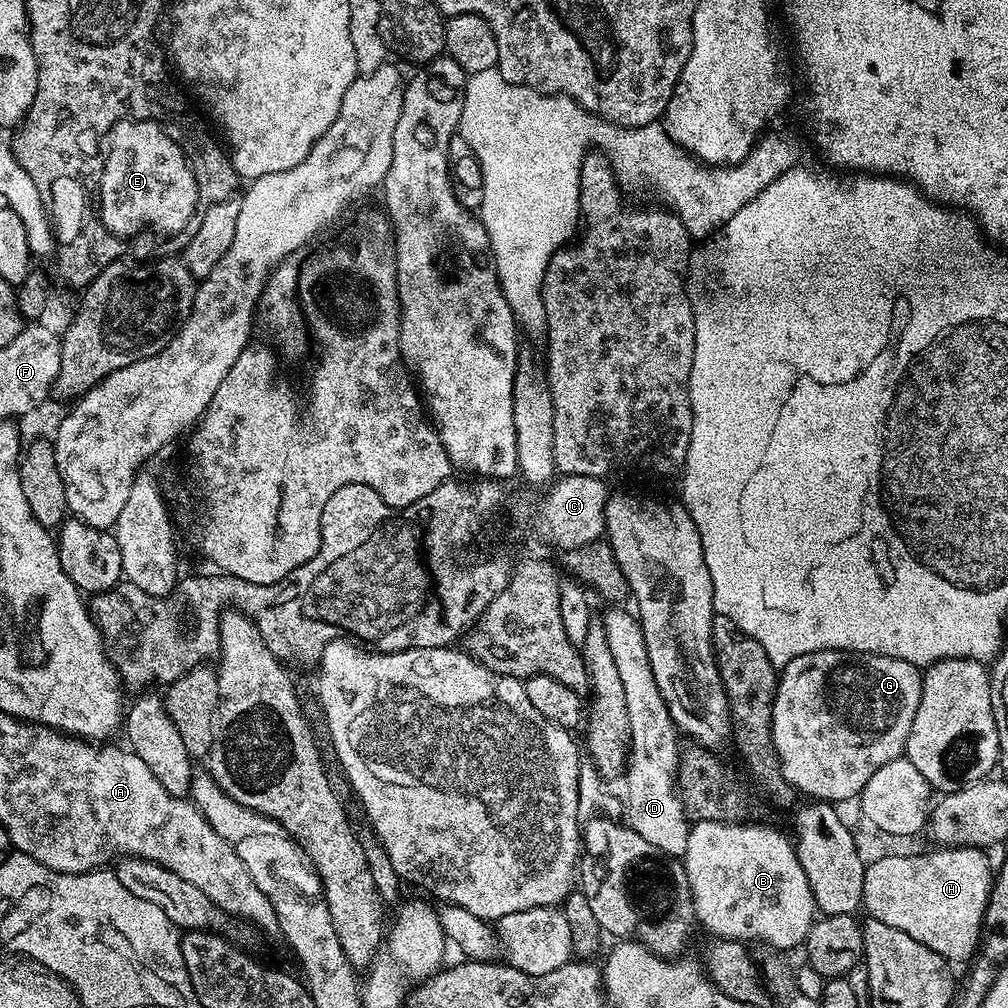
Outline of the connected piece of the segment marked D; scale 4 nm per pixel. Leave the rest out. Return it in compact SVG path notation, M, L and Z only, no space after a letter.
M612 606L602 617L606 642L610 642L614 663L618 665L618 675L622 678L626 693L626 714L630 714L632 743L626 768L628 793L622 796L623 811L629 828L642 834L646 842L658 846L658 850L668 856L680 858L686 850L690 827L690 817L684 810L676 787L676 771L680 768L682 755L681 737L658 690L658 682L654 682L654 670L650 670L646 638L640 629L639 619L629 612L624 606Z

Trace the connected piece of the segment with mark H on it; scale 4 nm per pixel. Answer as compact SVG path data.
M944 846L940 852L924 852L921 856L880 856L865 870L863 907L871 919L882 922L885 928L902 930L922 946L934 950L953 965L967 965L976 956L982 940L984 913L992 892L994 864L988 861L987 851L976 846Z

